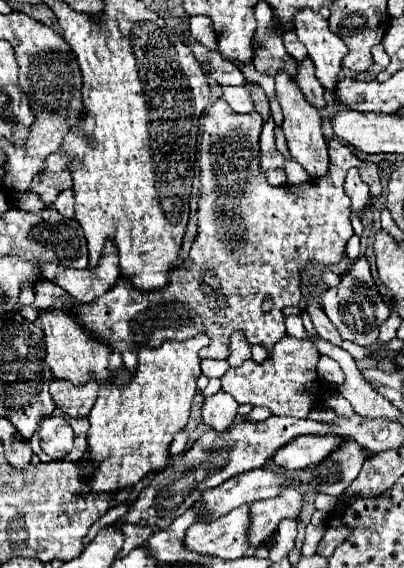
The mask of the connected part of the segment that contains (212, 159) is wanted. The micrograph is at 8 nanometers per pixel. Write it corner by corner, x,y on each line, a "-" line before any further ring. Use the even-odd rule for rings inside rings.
221,97
215,101
203,117
203,141
201,141
201,189
199,189
199,233
193,241
189,257
177,267
169,271
169,283
161,289
141,291
133,287
125,277
117,281
113,289
109,289
103,297
95,299
93,303
79,303
69,297
65,303
73,305
73,311
79,315
81,323
95,331
95,335
115,347
119,353
135,353
137,347
159,347
167,339
189,339
197,333
207,333
211,337
209,347
201,351
201,359
227,359
227,343
231,331
243,329
247,333
247,341
251,345
261,343
267,351
285,335
285,315
281,313
285,307
297,305
301,299
301,269
307,263
335,263
345,253
345,243
353,235
351,229
351,207
349,197
343,193
343,181
351,167
359,169
363,181
371,187
371,199
367,205
373,203
373,197
381,193
377,165
371,161
363,161
349,151
349,147
341,145
337,139
329,141
329,159
331,167
329,173
313,183
303,185
285,185
285,187
271,187
265,181
265,175
259,175
259,133
263,119
257,111
251,113
235,113
229,103
-
213,269
221,281
221,291
227,297
227,307
209,305
215,297
207,299
201,295
203,273
-
263,299
271,299
273,309
269,313
261,311

